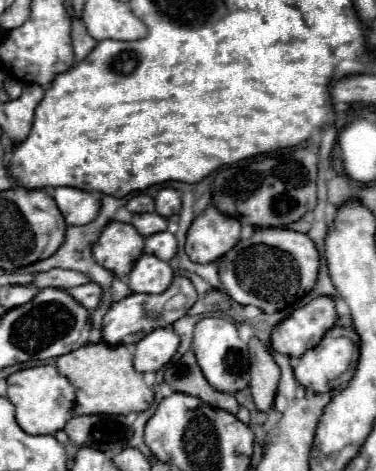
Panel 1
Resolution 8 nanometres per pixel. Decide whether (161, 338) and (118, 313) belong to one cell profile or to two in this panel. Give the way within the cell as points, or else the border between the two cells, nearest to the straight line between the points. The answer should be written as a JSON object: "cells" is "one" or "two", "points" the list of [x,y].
{"cells":"two","points":[[135,344],[138,344],[144,337],[146,337],[146,335],[149,335],[150,333],[152,333],[152,331],[155,331],[156,329],[172,326]]}

